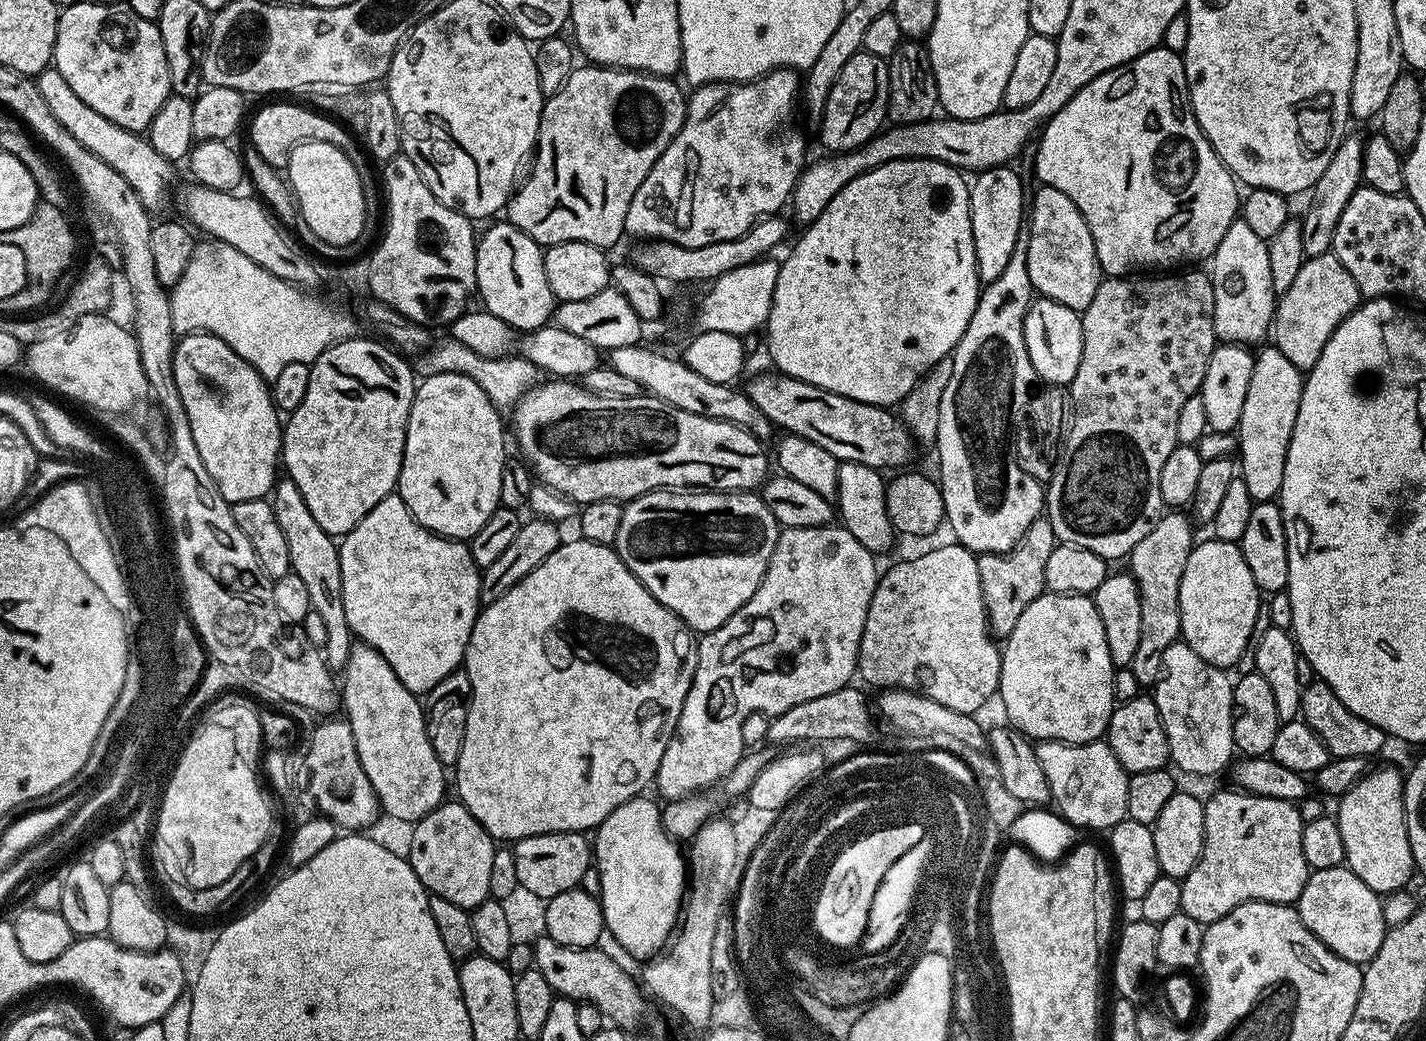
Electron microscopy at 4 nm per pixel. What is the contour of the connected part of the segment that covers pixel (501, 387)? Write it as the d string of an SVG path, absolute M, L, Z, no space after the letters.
M445 338L431 345L423 353L418 364L418 372L421 377L433 376L434 374L462 374L466 378L471 378L486 390L486 398L495 408L501 410L511 410L515 408L524 393L533 387L538 380L538 369L535 365L522 357L486 358L481 354L476 354L462 342L451 338Z

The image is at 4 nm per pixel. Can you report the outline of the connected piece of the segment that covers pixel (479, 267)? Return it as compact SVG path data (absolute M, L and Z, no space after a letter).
M501 222L501 224L489 223L483 233L479 233L476 242L476 292L484 299L483 307L492 315L496 315L510 327L521 332L532 332L549 323L554 312L554 297L551 292L543 287L532 288L532 251L538 248L534 238L530 238L522 230L514 225Z

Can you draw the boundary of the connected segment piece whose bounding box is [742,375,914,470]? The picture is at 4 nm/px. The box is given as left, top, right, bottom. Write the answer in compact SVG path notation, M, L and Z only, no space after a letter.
M756 376L748 385L743 385L742 390L777 429L784 428L780 430L806 438L822 446L822 450L830 450L841 462L862 462L862 466L881 470L900 470L907 465L904 463L912 456L914 441L899 415L891 416L889 409L842 398L842 394L810 386L810 382L795 380L792 376L776 376Z

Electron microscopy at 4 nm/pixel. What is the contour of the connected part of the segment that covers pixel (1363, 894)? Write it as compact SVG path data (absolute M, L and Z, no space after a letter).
M1347 866L1315 870L1309 875L1298 901L1300 920L1331 952L1346 962L1369 964L1389 930L1384 920L1381 893L1370 890Z

